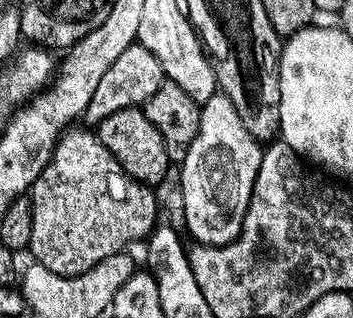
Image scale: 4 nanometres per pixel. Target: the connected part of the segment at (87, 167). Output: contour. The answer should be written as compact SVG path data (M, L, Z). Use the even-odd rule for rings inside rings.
M66 130L57 140L49 163L31 188L33 220L28 250L33 251L32 258L36 262L56 275L82 275L84 271L99 265L99 261L122 254L128 243L141 238L144 240L158 222L158 196L146 184L137 183L126 175L92 130L73 130Z

